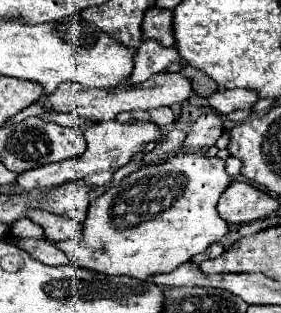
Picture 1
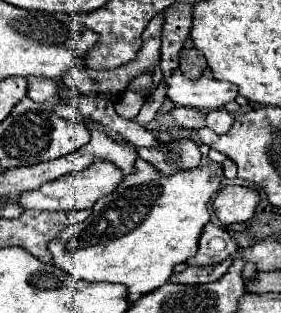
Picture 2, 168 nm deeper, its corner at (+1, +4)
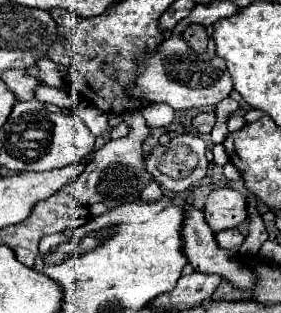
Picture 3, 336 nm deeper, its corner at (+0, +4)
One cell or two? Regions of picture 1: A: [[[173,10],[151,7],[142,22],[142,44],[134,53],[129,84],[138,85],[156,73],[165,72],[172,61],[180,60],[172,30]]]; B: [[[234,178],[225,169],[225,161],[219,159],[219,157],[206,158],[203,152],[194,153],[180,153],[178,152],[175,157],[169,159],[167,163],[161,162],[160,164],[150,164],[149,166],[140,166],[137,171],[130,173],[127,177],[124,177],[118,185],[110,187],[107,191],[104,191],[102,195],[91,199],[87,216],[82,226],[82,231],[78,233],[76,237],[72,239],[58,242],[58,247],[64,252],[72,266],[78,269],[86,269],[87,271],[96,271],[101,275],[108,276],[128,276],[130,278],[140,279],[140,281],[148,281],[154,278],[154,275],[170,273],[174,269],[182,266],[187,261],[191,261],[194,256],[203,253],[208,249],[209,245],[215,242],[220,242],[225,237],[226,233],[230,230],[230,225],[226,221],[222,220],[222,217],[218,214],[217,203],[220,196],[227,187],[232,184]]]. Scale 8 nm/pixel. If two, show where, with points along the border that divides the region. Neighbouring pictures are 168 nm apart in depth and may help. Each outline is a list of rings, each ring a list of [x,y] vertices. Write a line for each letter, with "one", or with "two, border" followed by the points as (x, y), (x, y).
A: two, border (143, 40), (145, 38), (154, 38), (164, 46), (174, 48)
B: one

